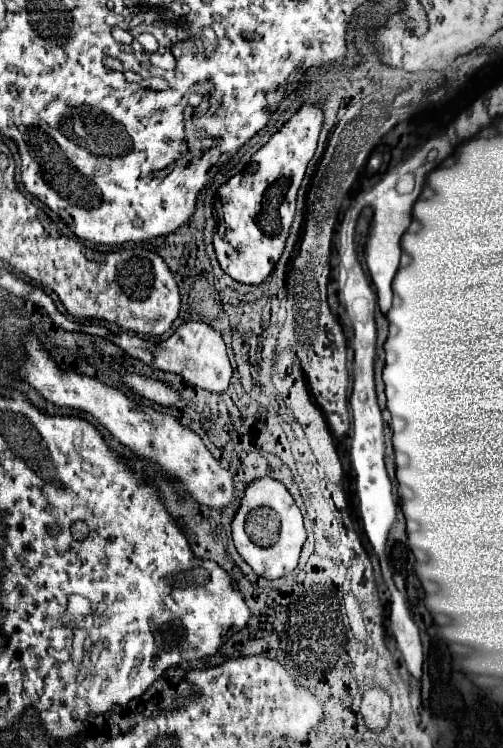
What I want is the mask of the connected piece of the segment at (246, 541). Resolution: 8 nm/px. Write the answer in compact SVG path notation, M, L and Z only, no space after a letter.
M268 476L250 482L230 526L238 554L258 576L276 580L296 568L306 540L306 530L302 524L302 512L282 482Z

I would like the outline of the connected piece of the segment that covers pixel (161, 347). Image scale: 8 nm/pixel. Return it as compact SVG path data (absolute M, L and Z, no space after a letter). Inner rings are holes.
M184 322L168 340L162 340L150 346L150 366L180 374L190 386L200 386L208 392L224 392L232 378L232 366L226 354L224 340L220 332L210 328L204 322Z

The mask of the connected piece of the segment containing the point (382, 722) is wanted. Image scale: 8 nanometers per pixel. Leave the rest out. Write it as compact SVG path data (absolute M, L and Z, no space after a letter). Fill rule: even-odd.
M372 688L364 692L360 714L364 718L366 728L374 732L382 732L390 718L390 696L382 688Z

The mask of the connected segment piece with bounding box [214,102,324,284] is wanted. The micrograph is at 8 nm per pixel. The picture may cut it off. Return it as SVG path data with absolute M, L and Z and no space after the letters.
M304 102L302 108L252 156L244 172L218 188L214 202L214 250L222 270L242 284L260 284L278 262L296 212L296 192L314 156L324 124L322 104Z

